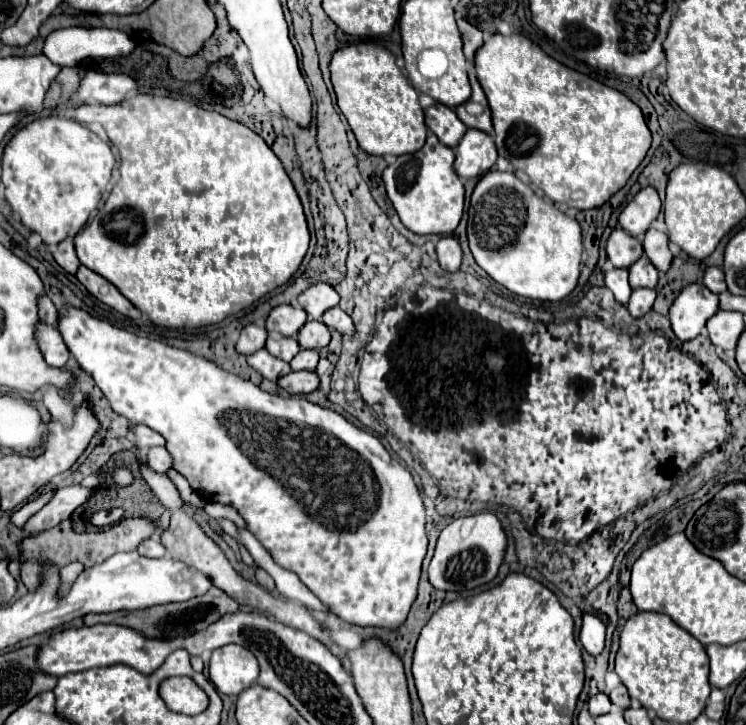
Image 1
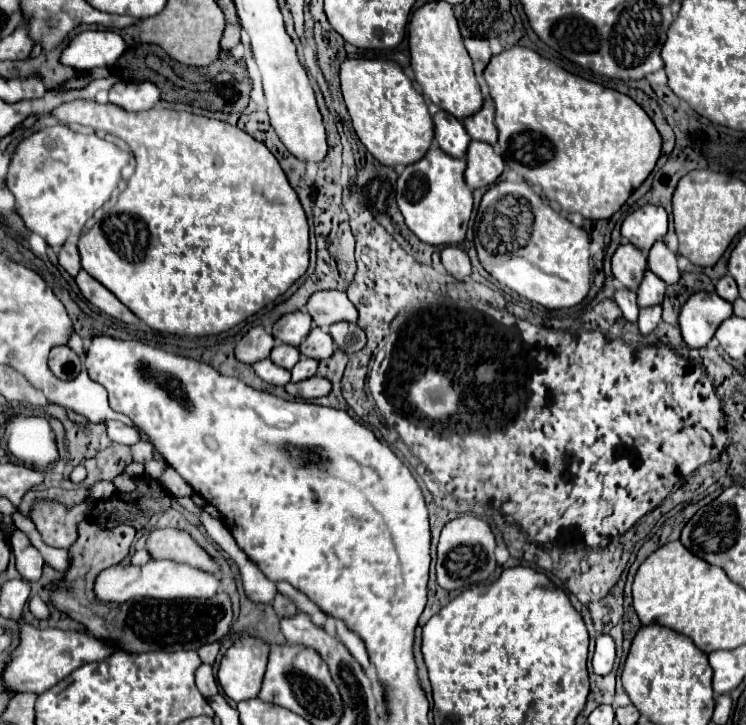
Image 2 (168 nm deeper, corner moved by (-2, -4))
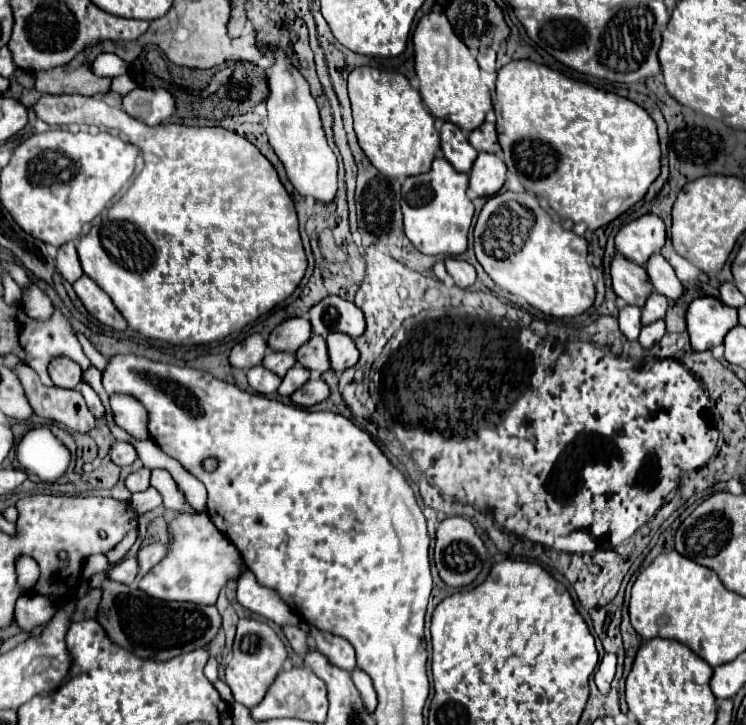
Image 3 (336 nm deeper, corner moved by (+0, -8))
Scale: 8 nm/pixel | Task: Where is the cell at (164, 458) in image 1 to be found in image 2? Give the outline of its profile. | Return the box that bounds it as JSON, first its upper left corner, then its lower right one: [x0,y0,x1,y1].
[132,442,154,464]

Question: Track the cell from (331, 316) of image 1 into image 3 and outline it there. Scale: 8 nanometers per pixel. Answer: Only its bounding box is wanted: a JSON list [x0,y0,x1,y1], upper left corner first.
[326,334,358,372]

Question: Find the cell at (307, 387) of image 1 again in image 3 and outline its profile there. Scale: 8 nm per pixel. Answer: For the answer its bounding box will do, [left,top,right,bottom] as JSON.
[290,378,330,408]

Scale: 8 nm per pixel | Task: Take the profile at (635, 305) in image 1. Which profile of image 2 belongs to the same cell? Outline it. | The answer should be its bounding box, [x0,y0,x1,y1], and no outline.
[638,306,662,334]

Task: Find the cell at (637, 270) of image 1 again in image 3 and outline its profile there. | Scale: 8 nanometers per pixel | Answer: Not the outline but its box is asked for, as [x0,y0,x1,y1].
[642,292,668,326]

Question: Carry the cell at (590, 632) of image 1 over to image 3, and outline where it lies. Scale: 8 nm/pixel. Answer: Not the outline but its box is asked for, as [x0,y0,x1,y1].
[594,654,616,694]

